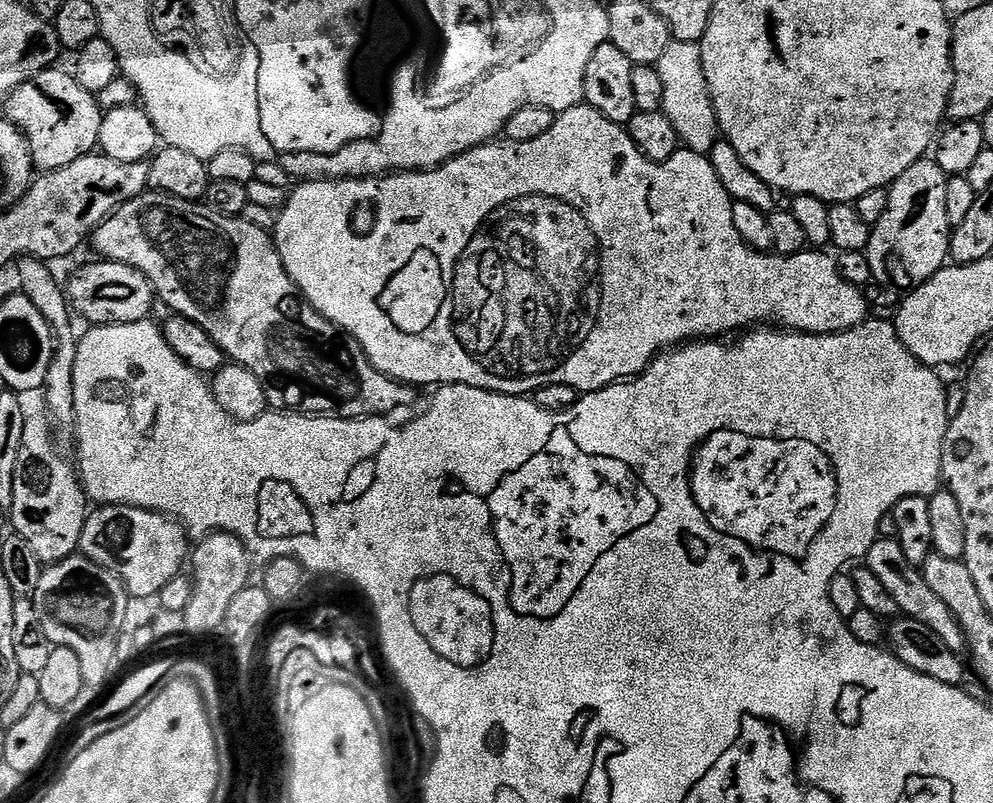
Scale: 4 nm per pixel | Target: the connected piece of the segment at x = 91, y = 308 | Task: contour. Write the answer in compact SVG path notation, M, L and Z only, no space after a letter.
M101 259L100 264L88 264L66 280L66 295L69 305L81 321L89 320L92 326L101 324L133 324L147 320L153 314L154 293L150 282L137 268Z

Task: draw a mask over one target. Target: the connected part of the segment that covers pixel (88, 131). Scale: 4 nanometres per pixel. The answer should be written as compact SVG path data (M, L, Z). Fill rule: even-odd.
M53 66L19 84L3 97L3 115L27 141L32 167L41 173L70 166L78 158L89 155L100 143L102 107L93 93L78 86L71 71L59 72Z

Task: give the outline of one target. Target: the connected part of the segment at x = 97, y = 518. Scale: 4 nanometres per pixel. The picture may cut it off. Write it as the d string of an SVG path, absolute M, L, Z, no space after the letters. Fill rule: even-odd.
M106 504L92 511L84 518L79 555L113 572L129 597L159 597L162 586L181 575L180 567L189 559L190 540L175 520L125 504Z

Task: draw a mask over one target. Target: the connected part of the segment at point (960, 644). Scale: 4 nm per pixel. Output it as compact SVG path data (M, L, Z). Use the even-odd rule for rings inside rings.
M877 539L876 545L870 549L866 557L866 566L876 575L878 582L886 586L886 594L898 602L901 613L909 620L922 622L950 651L960 654L965 651L964 635L954 618L952 611L946 606L930 586L926 586L923 571L917 565L906 562L906 554L902 554L902 546L893 539Z

